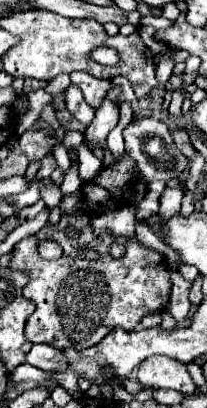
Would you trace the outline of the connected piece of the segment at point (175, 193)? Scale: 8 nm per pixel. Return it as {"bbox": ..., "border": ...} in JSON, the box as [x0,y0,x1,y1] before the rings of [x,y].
{"bbox":[159,187,183,217],"border":[[[167,187],[161,195],[161,209],[159,209],[159,215],[161,217],[173,217],[179,213],[179,207],[181,207],[181,197],[183,197],[183,189],[175,187]]]}

